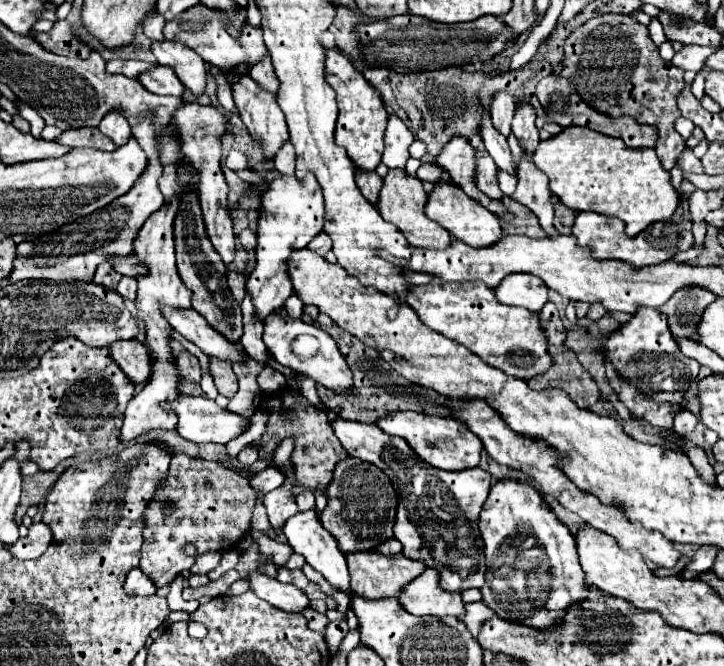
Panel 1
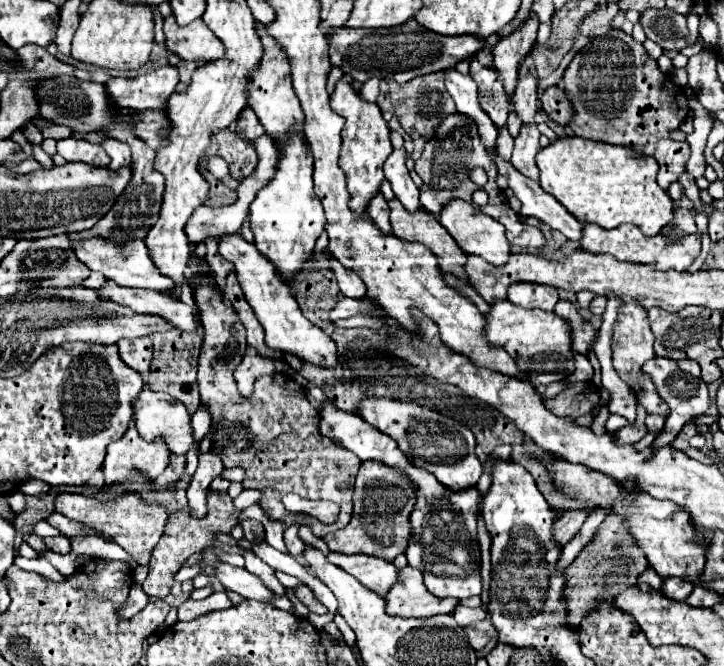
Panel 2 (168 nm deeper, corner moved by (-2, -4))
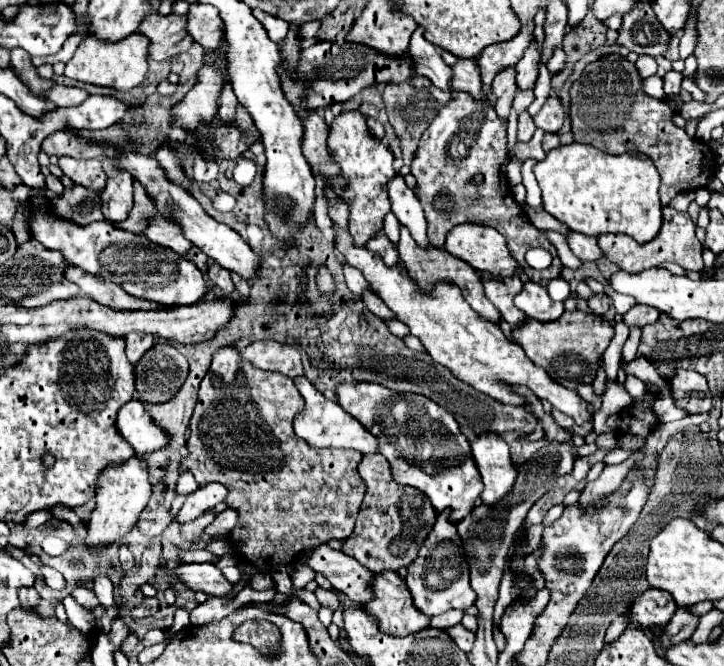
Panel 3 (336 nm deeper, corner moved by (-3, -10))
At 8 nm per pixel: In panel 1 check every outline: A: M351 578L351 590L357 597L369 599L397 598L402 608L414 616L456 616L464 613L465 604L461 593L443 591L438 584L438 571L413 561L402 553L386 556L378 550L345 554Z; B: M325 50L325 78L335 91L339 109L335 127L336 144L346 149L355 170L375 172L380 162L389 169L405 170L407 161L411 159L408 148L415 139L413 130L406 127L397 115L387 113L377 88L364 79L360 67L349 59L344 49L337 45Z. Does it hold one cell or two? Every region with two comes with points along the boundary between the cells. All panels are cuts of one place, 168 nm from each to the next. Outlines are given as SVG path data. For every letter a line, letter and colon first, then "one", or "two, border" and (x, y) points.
A: two, border (427, 567), (401, 587), (398, 591), (398, 597)
B: two, border (389, 114), (382, 137), (381, 161)

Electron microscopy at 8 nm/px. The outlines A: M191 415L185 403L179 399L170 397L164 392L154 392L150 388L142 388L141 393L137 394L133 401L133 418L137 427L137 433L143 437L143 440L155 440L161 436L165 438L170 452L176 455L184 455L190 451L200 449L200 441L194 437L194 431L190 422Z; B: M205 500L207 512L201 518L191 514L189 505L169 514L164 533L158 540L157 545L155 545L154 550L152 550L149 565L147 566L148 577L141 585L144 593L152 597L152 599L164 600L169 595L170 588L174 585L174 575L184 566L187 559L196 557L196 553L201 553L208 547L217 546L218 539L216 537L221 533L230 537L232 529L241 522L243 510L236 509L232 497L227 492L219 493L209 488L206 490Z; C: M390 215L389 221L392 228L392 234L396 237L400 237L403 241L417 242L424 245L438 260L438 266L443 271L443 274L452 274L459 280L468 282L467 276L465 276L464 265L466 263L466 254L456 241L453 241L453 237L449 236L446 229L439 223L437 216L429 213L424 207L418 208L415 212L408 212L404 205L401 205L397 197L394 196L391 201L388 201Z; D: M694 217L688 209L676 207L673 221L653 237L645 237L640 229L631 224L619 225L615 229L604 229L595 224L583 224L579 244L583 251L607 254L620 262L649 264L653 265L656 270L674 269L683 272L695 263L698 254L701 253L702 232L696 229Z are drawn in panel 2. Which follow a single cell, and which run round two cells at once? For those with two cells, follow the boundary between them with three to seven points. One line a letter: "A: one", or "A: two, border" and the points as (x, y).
A: one
B: one
C: one
D: one

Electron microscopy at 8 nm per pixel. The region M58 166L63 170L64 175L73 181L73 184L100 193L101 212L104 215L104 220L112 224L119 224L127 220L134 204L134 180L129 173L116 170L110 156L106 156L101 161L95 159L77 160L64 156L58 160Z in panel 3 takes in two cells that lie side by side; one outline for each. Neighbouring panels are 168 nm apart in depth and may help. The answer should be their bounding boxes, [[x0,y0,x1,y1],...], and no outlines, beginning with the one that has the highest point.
[[58,156,107,193],[100,156,134,224]]

